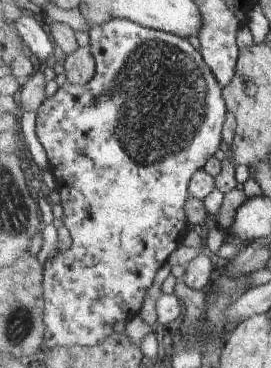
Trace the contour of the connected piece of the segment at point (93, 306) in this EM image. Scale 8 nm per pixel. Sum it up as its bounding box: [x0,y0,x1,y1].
[35,19,228,352]

